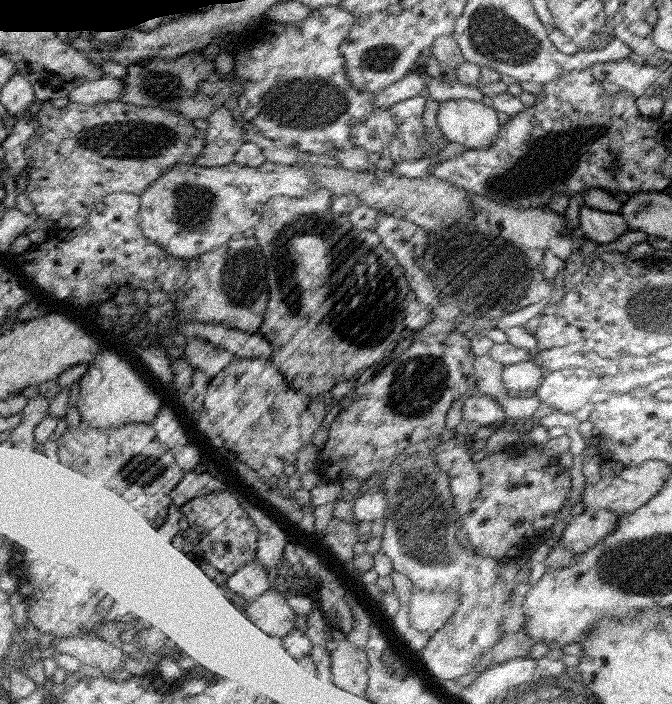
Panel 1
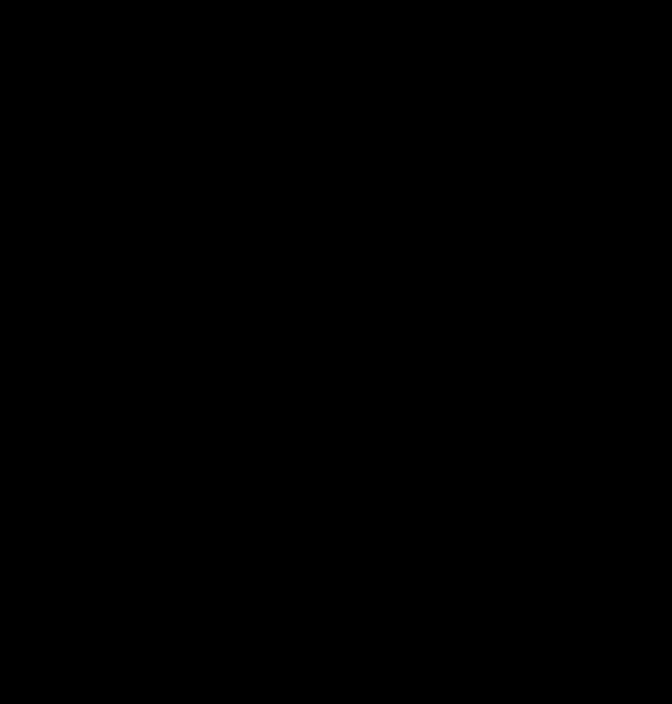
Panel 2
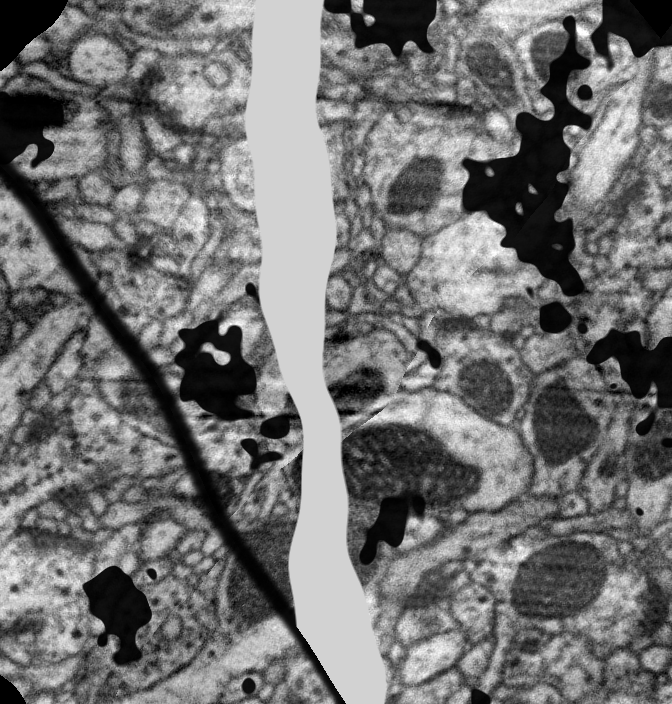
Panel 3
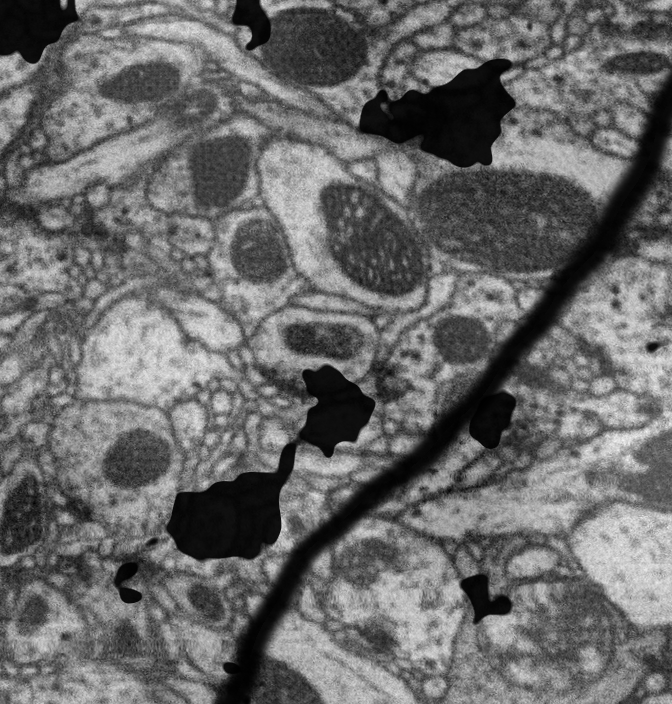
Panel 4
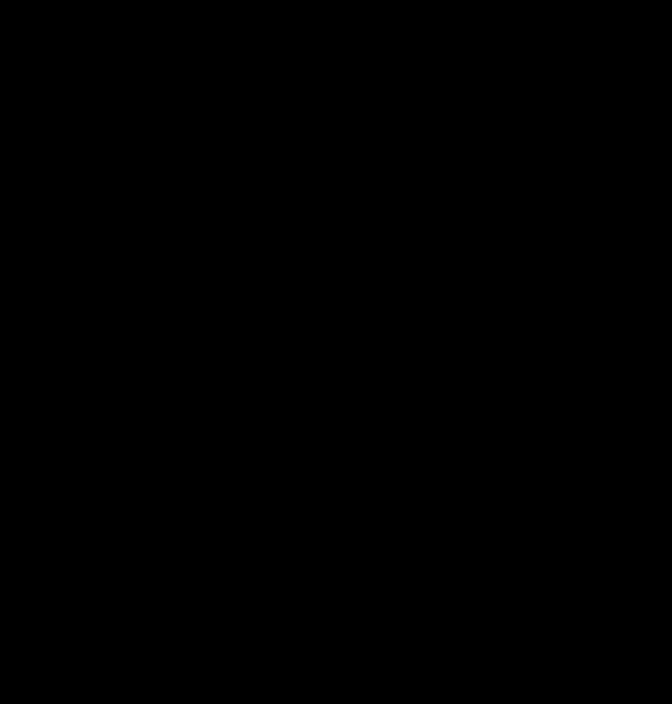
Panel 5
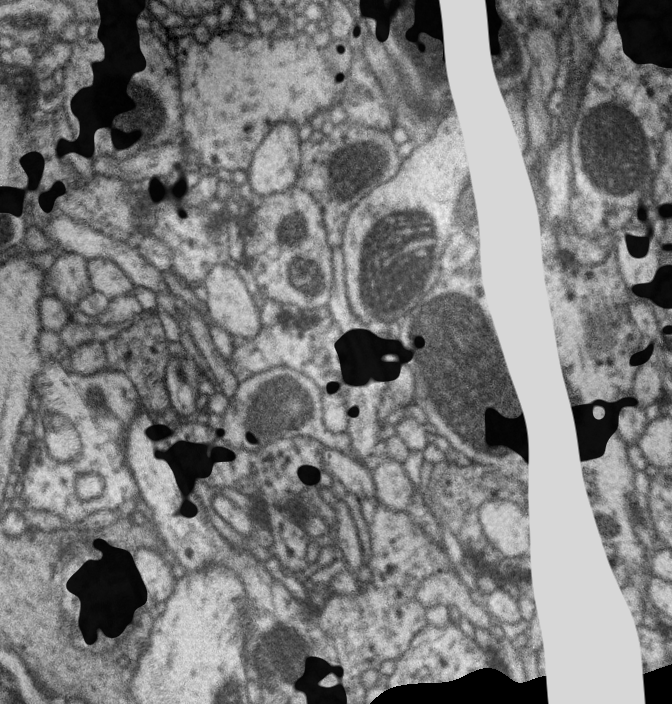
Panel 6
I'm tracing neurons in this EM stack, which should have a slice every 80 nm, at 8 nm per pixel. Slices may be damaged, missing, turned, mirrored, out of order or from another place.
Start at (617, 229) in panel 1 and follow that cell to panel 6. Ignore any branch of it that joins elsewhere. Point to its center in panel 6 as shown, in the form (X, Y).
(629, 420)

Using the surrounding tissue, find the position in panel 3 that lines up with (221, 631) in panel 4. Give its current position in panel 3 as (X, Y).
(196, 111)

